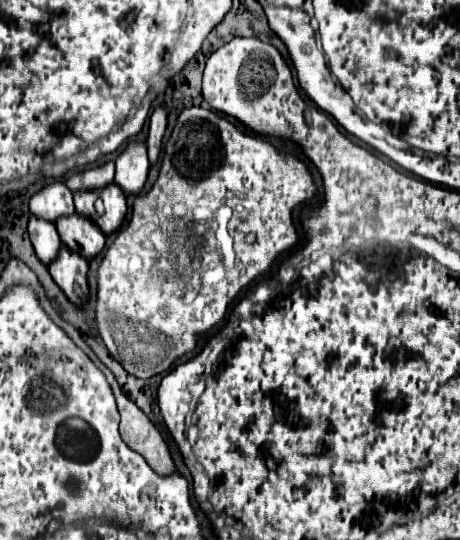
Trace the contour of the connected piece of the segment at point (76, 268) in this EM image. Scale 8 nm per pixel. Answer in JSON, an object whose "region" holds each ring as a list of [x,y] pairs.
{"region":[[[62,246],[58,258],[48,266],[48,270],[68,300],[78,300],[74,296],[76,286],[88,288],[88,262],[80,254],[70,252],[66,246]]]}

